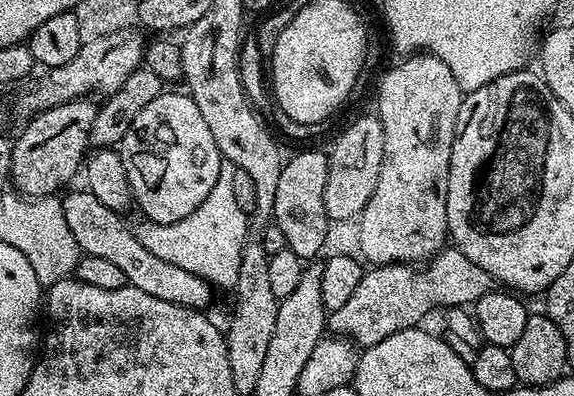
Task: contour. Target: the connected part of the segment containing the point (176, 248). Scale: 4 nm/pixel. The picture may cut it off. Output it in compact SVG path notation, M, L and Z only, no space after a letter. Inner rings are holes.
M223 161L220 165L220 177L216 185L212 185L212 193L188 217L184 217L175 223L151 223L142 221L134 227L134 236L148 249L148 253L156 253L156 257L169 261L170 264L180 269L188 269L188 273L196 273L196 277L204 277L210 282L211 288L226 287L233 289L236 285L236 273L240 273L240 253L244 249L248 238L248 211L247 208L236 205L236 188L232 185L232 177L235 173L232 163Z

